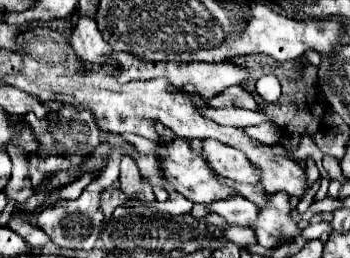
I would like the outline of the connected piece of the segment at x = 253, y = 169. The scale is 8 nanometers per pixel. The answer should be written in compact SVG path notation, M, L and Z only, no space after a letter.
M205 140L201 154L219 176L225 176L241 184L259 184L261 180L259 166L247 162L245 154L231 146L223 146L215 140Z

